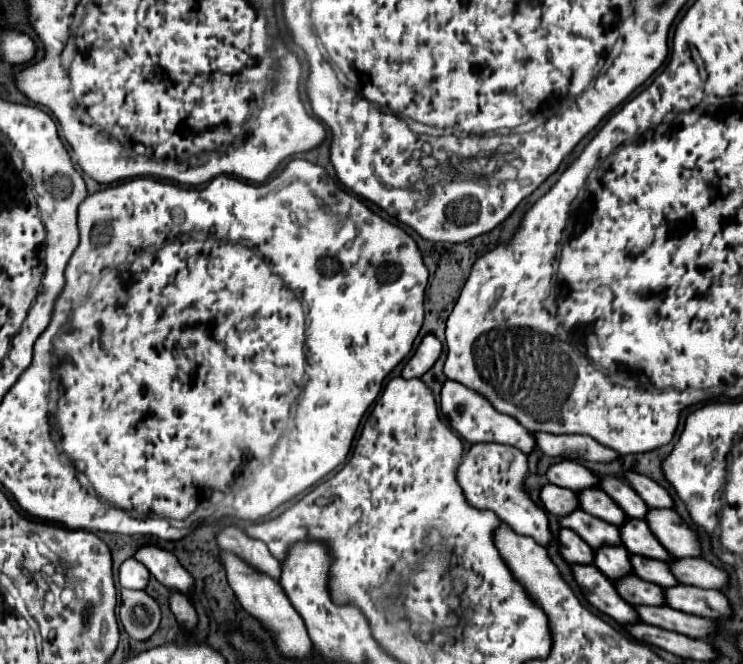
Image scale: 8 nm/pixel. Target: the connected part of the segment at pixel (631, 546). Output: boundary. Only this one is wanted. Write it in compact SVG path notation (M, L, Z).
M627 517L625 523L619 527L621 533L621 545L635 555L651 557L651 559L667 559L667 551L659 547L659 541L647 531L647 523L643 519L631 519Z

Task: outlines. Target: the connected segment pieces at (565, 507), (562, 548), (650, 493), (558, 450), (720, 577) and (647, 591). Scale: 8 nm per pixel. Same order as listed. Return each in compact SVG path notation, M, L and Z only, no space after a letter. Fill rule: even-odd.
M551 483L541 487L539 497L541 497L541 503L547 507L547 511L553 515L567 515L577 509L577 495L573 491L555 487Z
M559 529L559 553L567 563L583 563L589 565L591 563L591 547L587 547L587 543L569 529Z
M625 471L623 477L649 507L673 507L673 501L669 497L669 493L661 485L651 481L649 477L639 475L635 471Z
M537 431L533 433L533 437L537 449L551 457L571 457L587 461L613 461L617 457L617 451L603 447L587 435L553 435Z
M675 557L667 565L675 579L685 585L695 585L701 589L721 589L727 583L727 573L723 569L717 569L715 565L699 557Z
M625 575L615 581L617 593L633 605L665 605L663 603L663 587L655 583L647 583L637 575Z

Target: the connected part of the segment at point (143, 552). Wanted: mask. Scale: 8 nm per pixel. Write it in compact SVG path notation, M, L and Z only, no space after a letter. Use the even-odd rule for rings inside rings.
M141 545L133 557L139 563L143 563L151 571L151 575L157 577L157 581L163 583L165 587L189 593L191 577L187 575L187 571L183 571L183 567L179 565L171 551L165 551L157 545Z

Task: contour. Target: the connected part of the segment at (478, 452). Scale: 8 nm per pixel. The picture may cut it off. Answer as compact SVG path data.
M477 443L463 457L463 463L457 469L457 483L463 489L467 503L475 509L491 509L499 519L513 527L519 535L533 537L539 545L551 541L549 521L543 509L539 509L531 497L523 491L523 479L527 473L527 455L511 445L499 443Z

